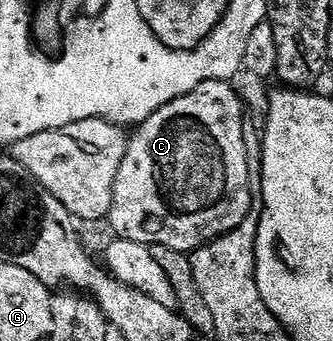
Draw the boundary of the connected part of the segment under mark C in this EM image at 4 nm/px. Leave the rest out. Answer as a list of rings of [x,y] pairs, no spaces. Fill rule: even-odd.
[[[209,80],[193,92],[165,104],[130,135],[125,160],[117,172],[109,223],[118,237],[142,246],[164,246],[190,255],[206,242],[233,232],[253,208],[253,171],[245,156],[243,102],[231,82]]]

